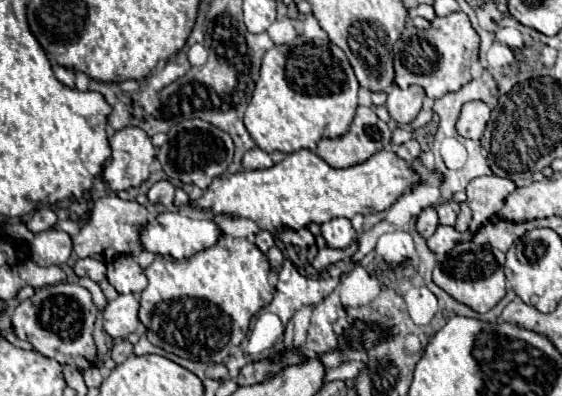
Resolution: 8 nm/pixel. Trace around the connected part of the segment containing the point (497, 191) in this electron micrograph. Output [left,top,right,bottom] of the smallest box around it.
[468,176,518,232]

